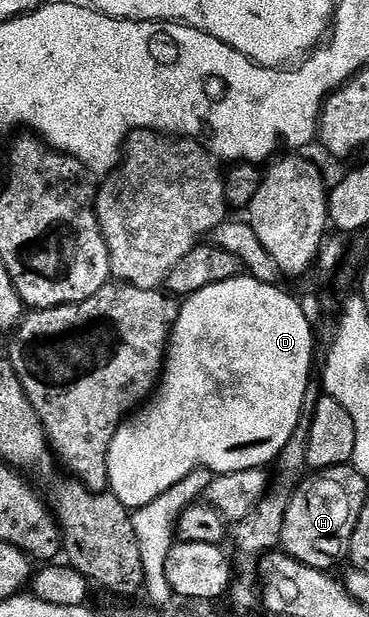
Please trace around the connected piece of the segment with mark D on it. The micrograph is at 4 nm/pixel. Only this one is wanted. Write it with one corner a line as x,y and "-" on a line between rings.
241,274
229,282
217,282
213,286
205,286
197,294
186,297
179,309
179,317
175,329
171,332
171,342
167,346
167,359
163,361
163,374
153,395
132,415
123,421
123,425
113,434
113,442
109,446
109,474
107,482
112,496
117,497
128,510
143,508
155,499
166,497
169,486
177,486
181,478
193,474
198,468
208,468
212,474
220,472
236,472
237,470
253,470
278,461
279,452
289,442
291,435
304,419
303,403
307,400
307,383
311,380
311,359
315,356
315,336
311,333
312,317
308,316
304,305
298,304
287,292
282,292
275,284
266,284
250,274

